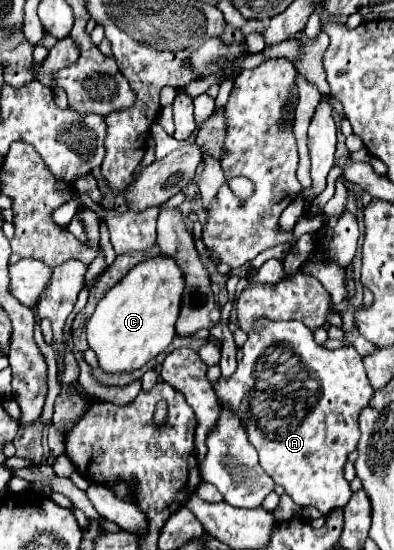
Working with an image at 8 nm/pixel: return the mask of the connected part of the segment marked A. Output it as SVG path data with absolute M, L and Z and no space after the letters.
M259 319L255 331L249 331L247 335L249 337L243 345L245 355L237 365L235 375L227 381L219 379L213 389L223 405L229 405L241 417L265 473L275 479L275 483L285 489L285 495L289 495L297 505L311 505L327 515L329 511L343 507L351 497L351 487L343 477L343 465L347 455L357 447L357 419L373 395L361 355L355 351L355 347L339 347L329 351L317 345L311 329L299 321L271 323L267 319Z

